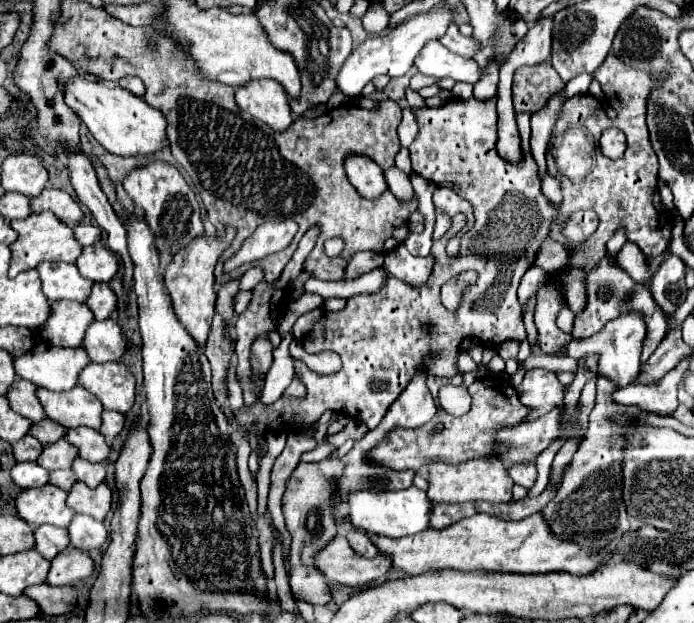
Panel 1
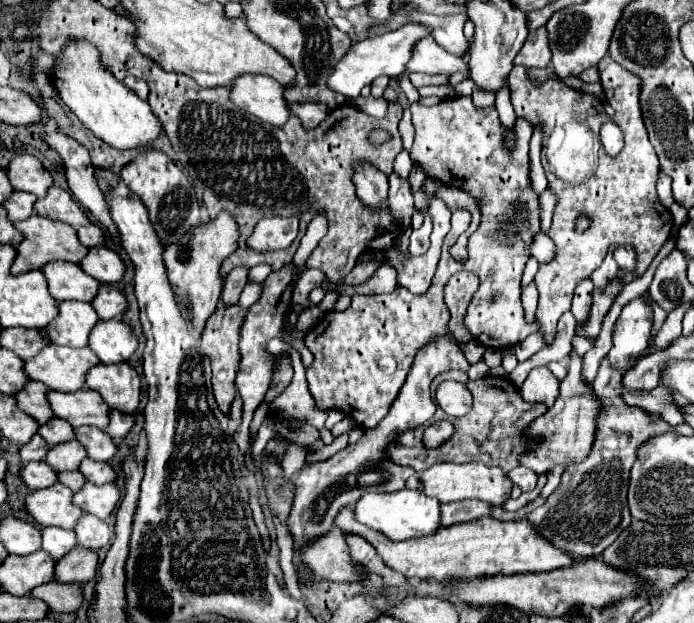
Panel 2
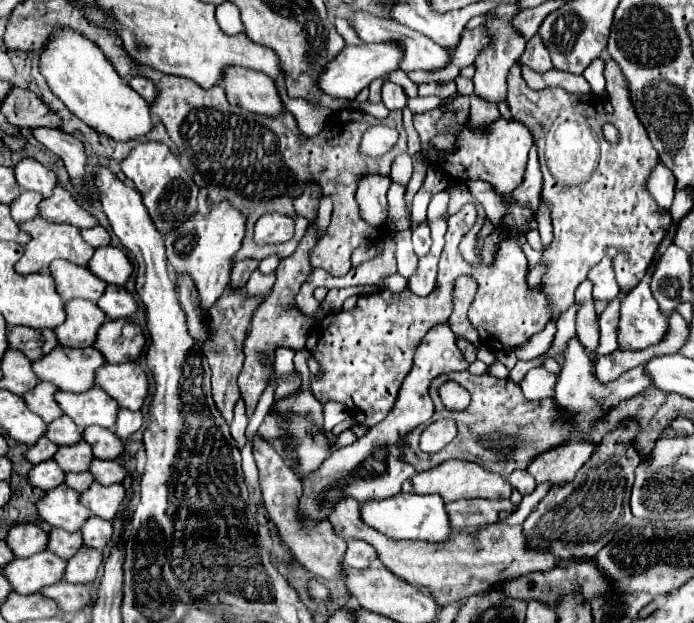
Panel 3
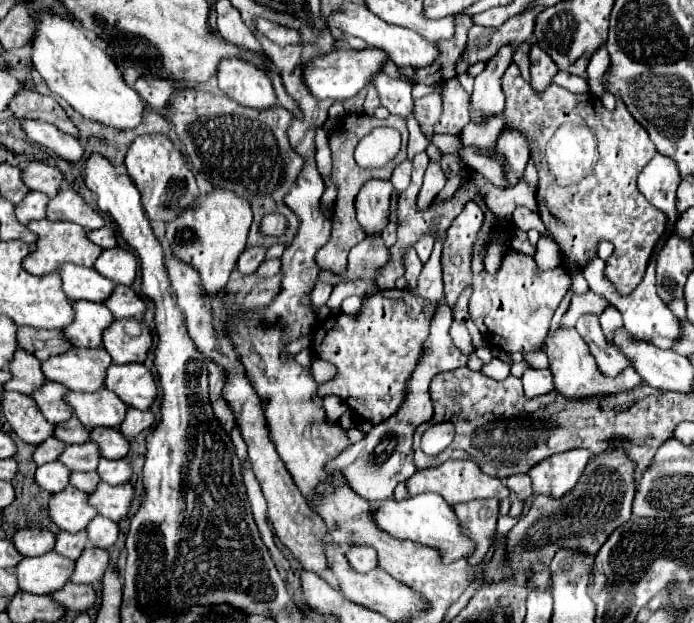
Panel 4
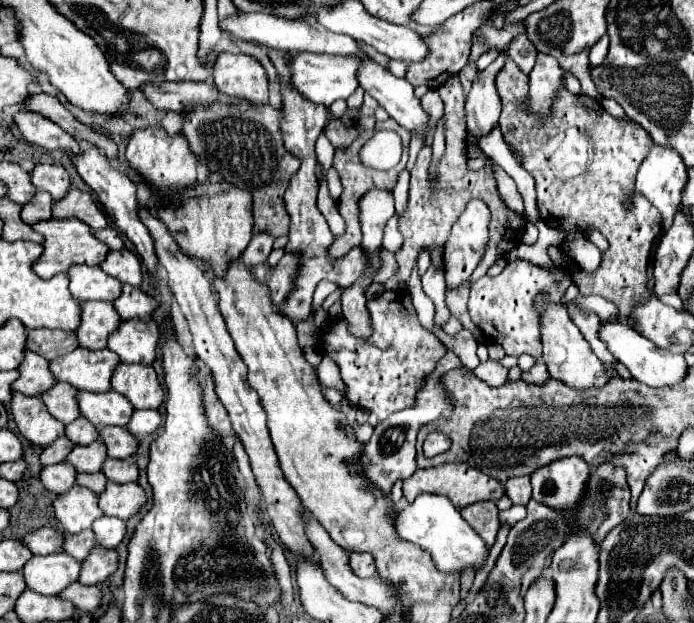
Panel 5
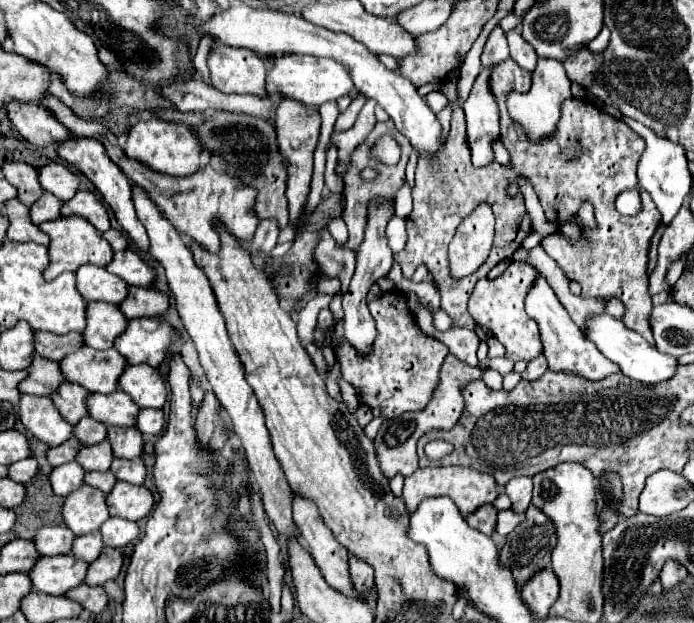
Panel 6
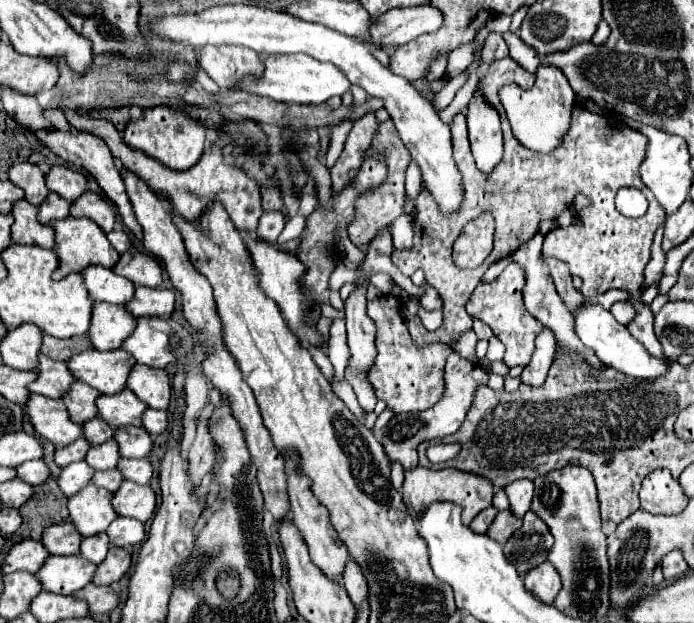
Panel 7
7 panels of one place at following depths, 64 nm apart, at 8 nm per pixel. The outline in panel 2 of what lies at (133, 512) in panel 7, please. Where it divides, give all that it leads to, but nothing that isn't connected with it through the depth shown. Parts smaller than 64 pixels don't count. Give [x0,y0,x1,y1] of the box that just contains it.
[74,482,120,520]

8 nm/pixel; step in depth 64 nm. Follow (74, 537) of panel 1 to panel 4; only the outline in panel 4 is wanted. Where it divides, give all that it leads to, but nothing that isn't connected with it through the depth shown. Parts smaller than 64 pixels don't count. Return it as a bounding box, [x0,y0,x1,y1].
[86,516,118,548]

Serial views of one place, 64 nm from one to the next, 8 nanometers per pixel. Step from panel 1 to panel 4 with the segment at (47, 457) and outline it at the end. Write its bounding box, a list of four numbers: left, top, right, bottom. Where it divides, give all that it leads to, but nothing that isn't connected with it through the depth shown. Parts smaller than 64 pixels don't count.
[58,442,100,472]

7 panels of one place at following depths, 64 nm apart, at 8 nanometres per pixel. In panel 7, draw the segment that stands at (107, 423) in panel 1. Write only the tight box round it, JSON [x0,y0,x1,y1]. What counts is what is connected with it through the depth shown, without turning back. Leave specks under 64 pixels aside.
[142,408,168,436]

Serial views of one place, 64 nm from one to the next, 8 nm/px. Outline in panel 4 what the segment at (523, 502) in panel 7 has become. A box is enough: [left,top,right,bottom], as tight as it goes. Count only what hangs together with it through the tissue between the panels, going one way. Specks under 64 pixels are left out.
[506,474,532,500]

